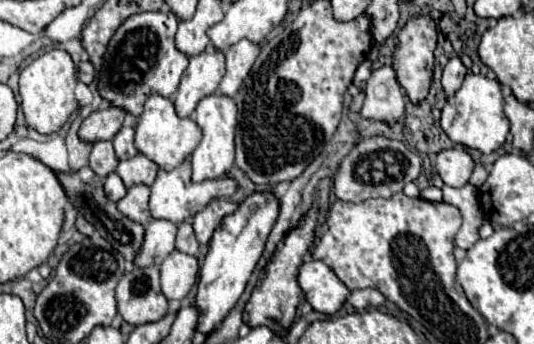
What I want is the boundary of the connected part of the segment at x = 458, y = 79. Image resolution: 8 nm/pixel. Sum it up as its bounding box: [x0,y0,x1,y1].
[441,56,467,96]

